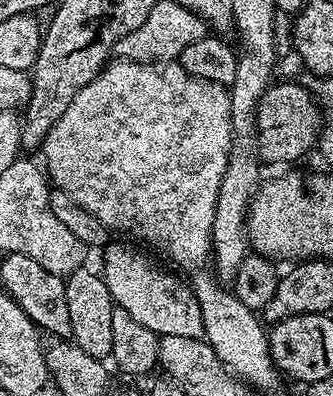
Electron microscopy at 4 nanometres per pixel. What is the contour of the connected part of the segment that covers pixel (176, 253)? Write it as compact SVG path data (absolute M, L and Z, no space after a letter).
M127 60L111 61L94 80L90 80L90 84L86 84L86 88L82 88L82 92L78 92L78 96L74 96L70 108L66 108L66 112L62 112L60 119L50 128L42 147L43 169L55 189L66 192L66 196L86 208L90 216L98 216L98 220L102 220L102 224L106 224L109 231L121 230L122 233L133 234L136 238L144 237L153 246L153 251L161 250L166 257L173 258L184 266L192 266L204 257L207 259L212 252L214 208L218 200L218 188L222 184L222 176L226 172L226 164L232 151L231 99L229 87L190 76L186 68L182 68L176 60L164 65Z

